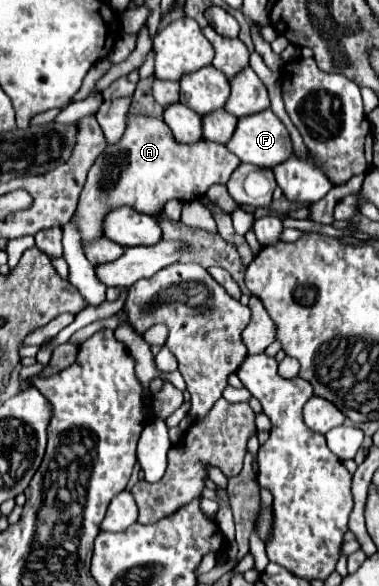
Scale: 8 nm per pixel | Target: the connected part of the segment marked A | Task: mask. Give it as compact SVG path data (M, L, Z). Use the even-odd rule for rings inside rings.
M131 117L123 137L107 145L89 169L87 183L79 195L77 211L71 223L77 223L83 243L103 237L103 223L109 211L117 207L131 207L139 213L161 213L171 199L193 201L201 199L215 183L227 183L231 173L239 167L239 159L219 143L201 139L193 145L183 145L173 139L169 127L151 117Z

